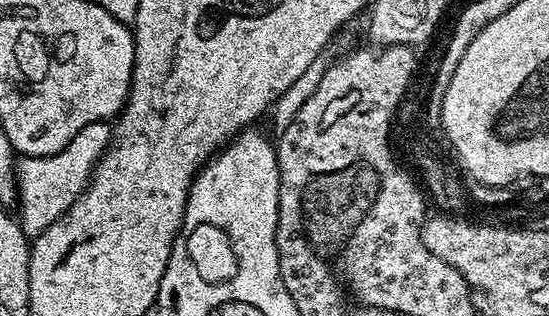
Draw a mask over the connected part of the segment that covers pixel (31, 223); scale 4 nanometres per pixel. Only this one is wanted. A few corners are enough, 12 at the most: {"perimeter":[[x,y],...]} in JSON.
{"perimeter":[[86,125],[66,149],[17,162],[18,222],[41,235],[88,188],[112,142]]}

